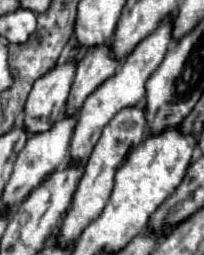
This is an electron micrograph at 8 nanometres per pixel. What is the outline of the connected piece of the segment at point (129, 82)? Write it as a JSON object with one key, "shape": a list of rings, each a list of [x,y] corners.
{"shape":[[[169,17],[167,21],[163,21],[147,39],[143,39],[135,51],[119,65],[119,71],[115,71],[113,77],[109,77],[103,85],[99,85],[95,89],[95,93],[91,93],[81,111],[77,113],[79,115],[79,123],[75,125],[75,135],[71,135],[71,161],[81,161],[85,163],[95,147],[95,143],[99,141],[101,137],[101,131],[103,127],[125,107],[135,107],[135,105],[141,105],[143,103],[143,97],[145,97],[145,81],[151,77],[151,73],[159,67],[159,63],[163,61],[165,53],[167,53],[167,47],[171,43],[171,29],[173,29],[173,19]]]}

